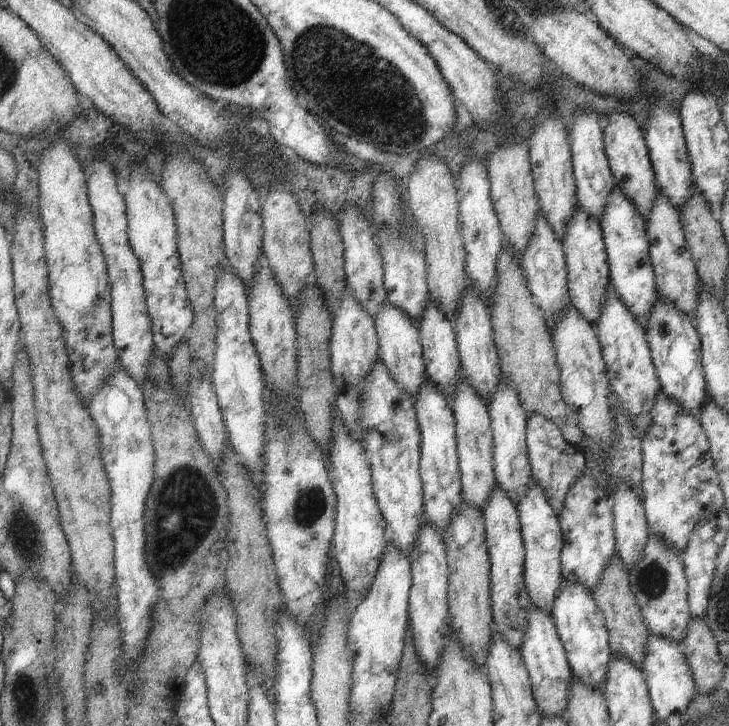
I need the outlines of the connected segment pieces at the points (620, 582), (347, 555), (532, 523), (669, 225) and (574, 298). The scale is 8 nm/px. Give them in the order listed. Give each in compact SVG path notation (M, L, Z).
M616 553L613 554L608 568L604 570L603 577L600 578L600 584L595 586L593 594L596 596L596 605L602 610L604 622L608 629L608 642L611 645L611 656L623 656L631 659L637 667L640 667L645 656L645 640L647 640L648 628L643 624L643 619L635 599L631 596L631 588L627 588L627 574L625 564Z
M338 408L334 411L336 416L334 430L334 444L330 451L329 472L334 474L334 490L337 493L337 534L334 538L334 548L338 565L340 566L341 582L346 585L346 602L350 609L355 612L356 608L363 602L363 599L370 593L371 585L377 578L381 561L386 555L388 544L387 537L388 522L382 513L374 487L374 478L370 456L366 450L367 446L360 443L344 428L344 423L338 414Z
M532 478L529 482L529 490L516 503L520 511L522 534L524 535L526 548L525 576L528 591L533 604L541 606L541 610L553 613L553 604L561 592L561 584L564 582L562 570L562 550L564 548L564 531L560 525L560 516L549 502L545 488L537 484Z
M657 192L652 209L645 223L648 255L652 264L654 276L654 288L656 296L663 298L665 302L673 302L677 310L687 314L694 324L695 298L699 286L695 265L686 247L686 242L680 224L680 215L663 195Z
M578 208L575 218L569 223L563 242L568 263L570 303L577 306L581 315L592 324L600 317L604 307L605 290L610 281L607 251L604 249L603 232L600 230L599 222Z

